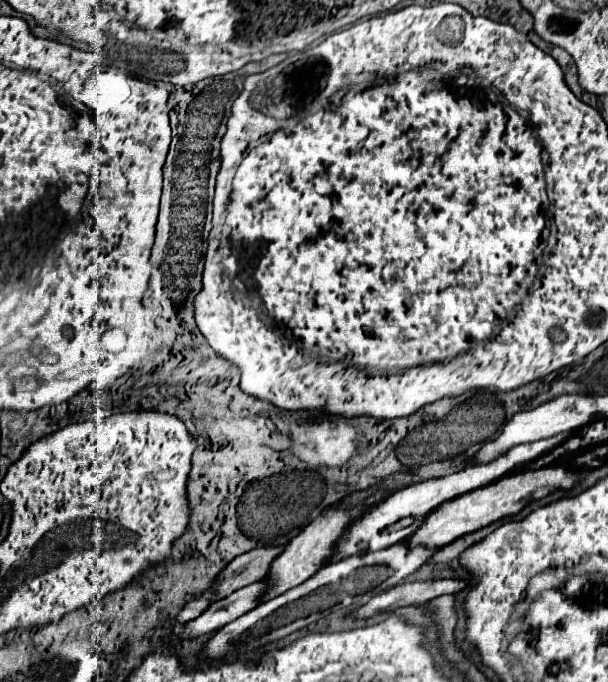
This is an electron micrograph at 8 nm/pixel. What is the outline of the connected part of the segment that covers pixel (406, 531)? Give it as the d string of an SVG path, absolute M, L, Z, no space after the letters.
M569 432L551 436L551 438L543 438L539 442L527 442L523 446L513 446L511 450L507 450L505 454L501 454L499 458L495 458L493 462L487 464L479 464L479 466L469 466L457 474L445 476L445 478L433 478L433 480L425 480L425 482L415 482L403 490L397 490L395 494L391 494L391 498L387 498L387 502L383 502L383 506L377 506L375 510L371 510L371 514L367 514L367 518L363 518L363 522L359 522L359 526L351 526L351 534L347 534L347 542L343 542L343 554L335 554L335 558L331 558L331 562L351 556L351 554L359 554L359 542L365 544L363 552L371 552L371 550L383 550L383 546L391 546L399 540L409 538L423 522L425 518L437 510L443 502L449 502L453 498L459 498L467 492L473 492L477 488L483 488L495 480L499 480L501 476L527 466L529 462L533 462L535 458L543 456L545 452L551 452L555 446L559 446L565 438L569 436Z

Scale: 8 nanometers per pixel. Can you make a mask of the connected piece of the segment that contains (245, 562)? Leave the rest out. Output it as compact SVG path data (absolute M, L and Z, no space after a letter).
M271 546L271 548L259 548L259 550L251 550L247 554L241 554L239 558L235 558L227 570L223 570L223 574L219 574L217 582L213 584L215 588L215 598L223 598L235 590L239 590L239 586L247 586L251 582L259 582L269 574L271 562L285 550L285 546Z

